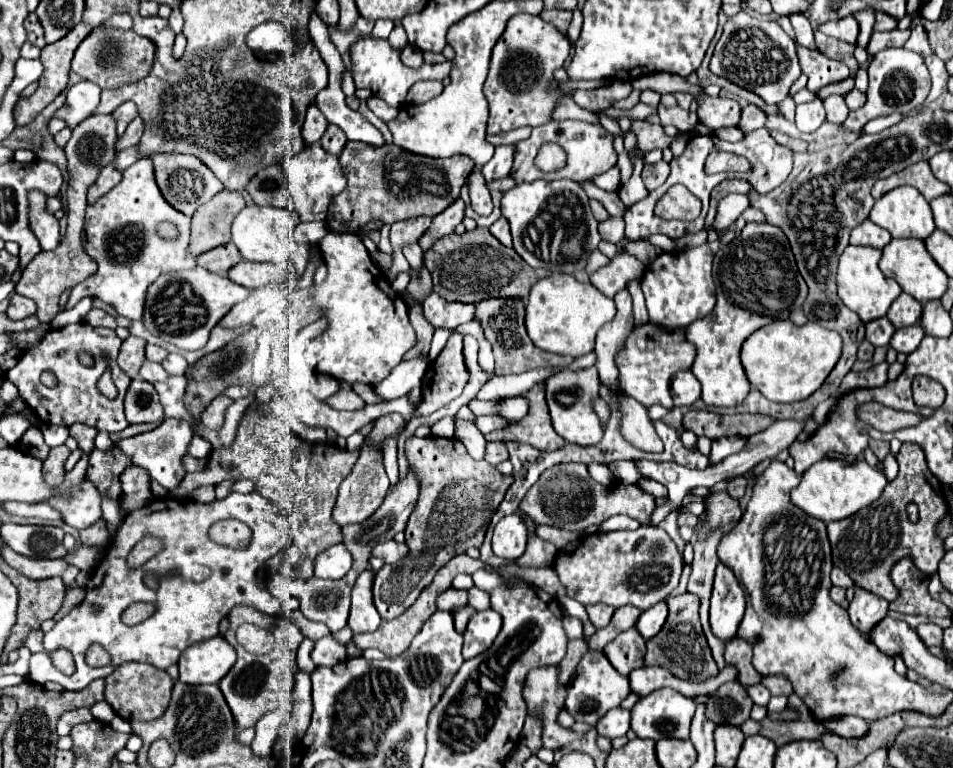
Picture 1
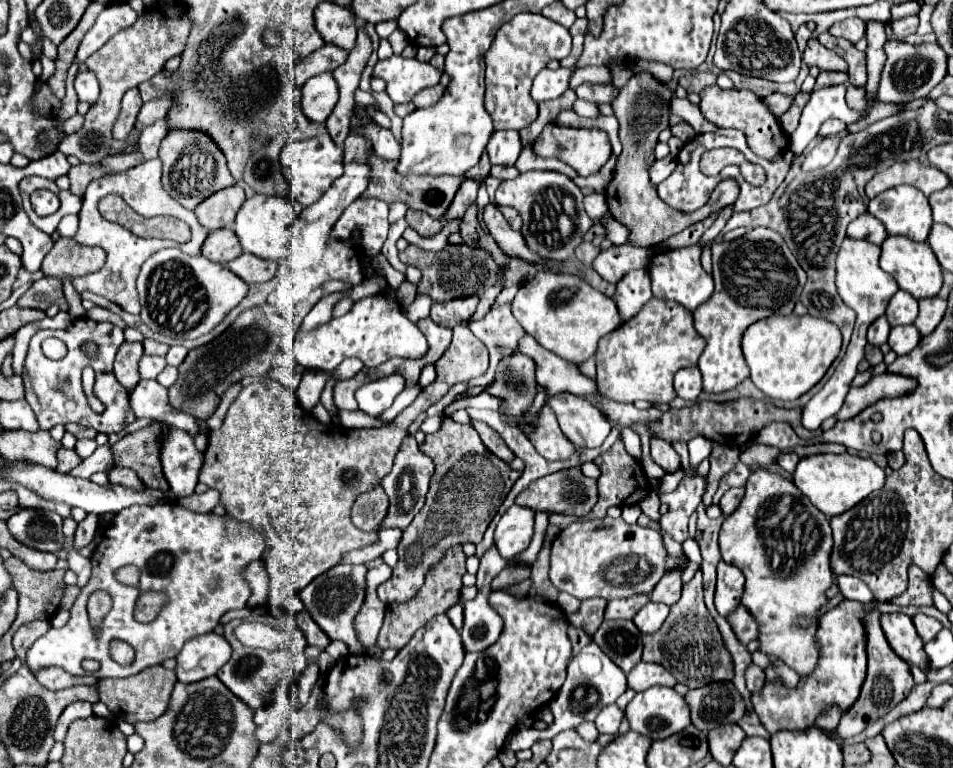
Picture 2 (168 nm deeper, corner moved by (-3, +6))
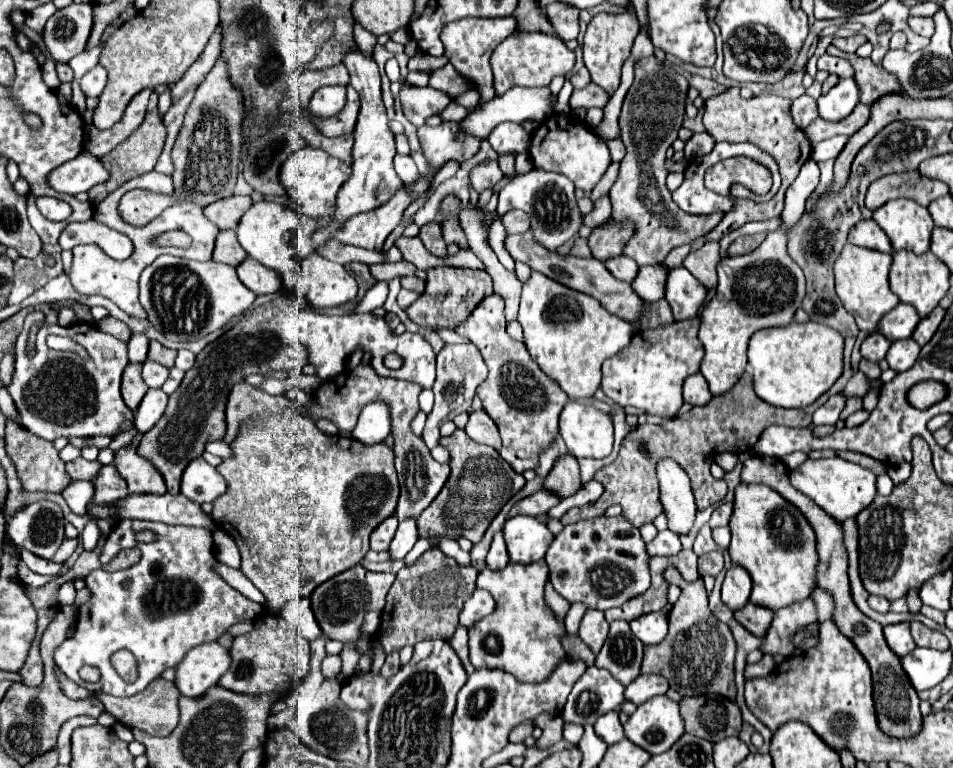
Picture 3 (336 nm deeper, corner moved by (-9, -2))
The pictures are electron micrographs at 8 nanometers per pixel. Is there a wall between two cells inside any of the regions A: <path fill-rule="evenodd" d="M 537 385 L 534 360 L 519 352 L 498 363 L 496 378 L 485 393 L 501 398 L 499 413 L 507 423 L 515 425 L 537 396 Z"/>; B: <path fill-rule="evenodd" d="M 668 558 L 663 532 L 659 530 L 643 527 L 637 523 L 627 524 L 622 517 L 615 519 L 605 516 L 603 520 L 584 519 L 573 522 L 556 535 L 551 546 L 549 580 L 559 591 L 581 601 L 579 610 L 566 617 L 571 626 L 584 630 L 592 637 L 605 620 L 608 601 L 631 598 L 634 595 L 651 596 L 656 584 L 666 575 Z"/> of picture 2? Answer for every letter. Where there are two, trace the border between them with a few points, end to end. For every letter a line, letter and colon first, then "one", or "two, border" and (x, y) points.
A: one
B: two, border (581, 601), (594, 596), (603, 597), (607, 601)

